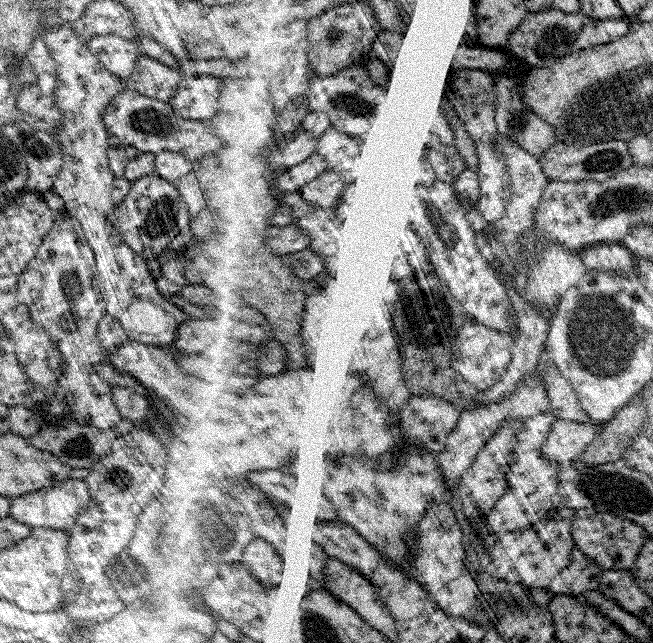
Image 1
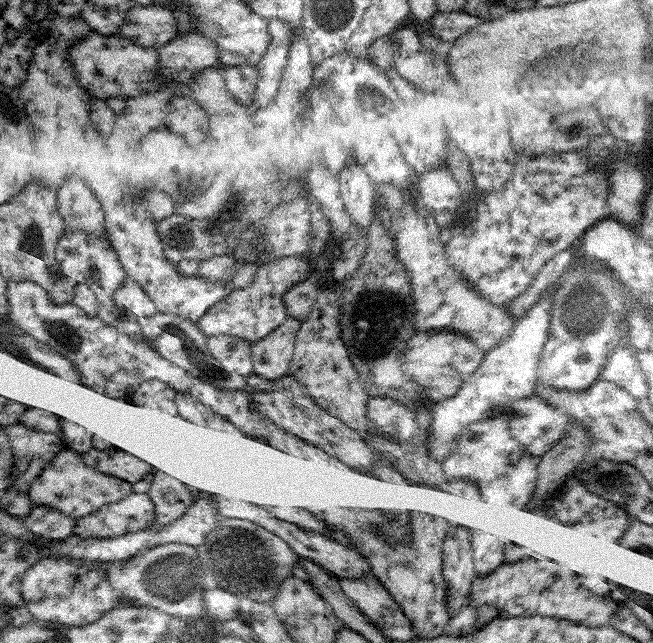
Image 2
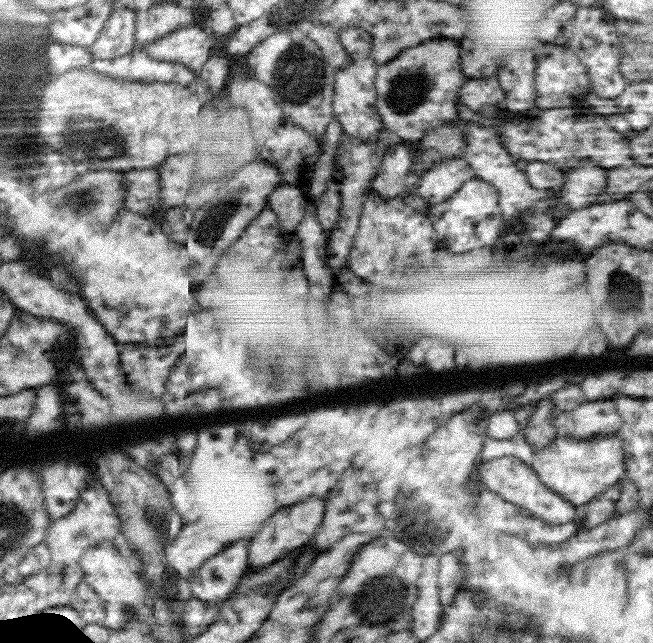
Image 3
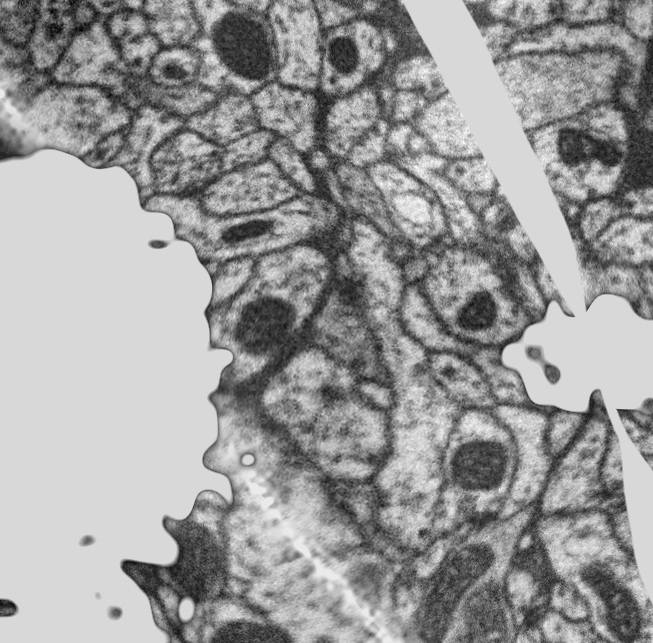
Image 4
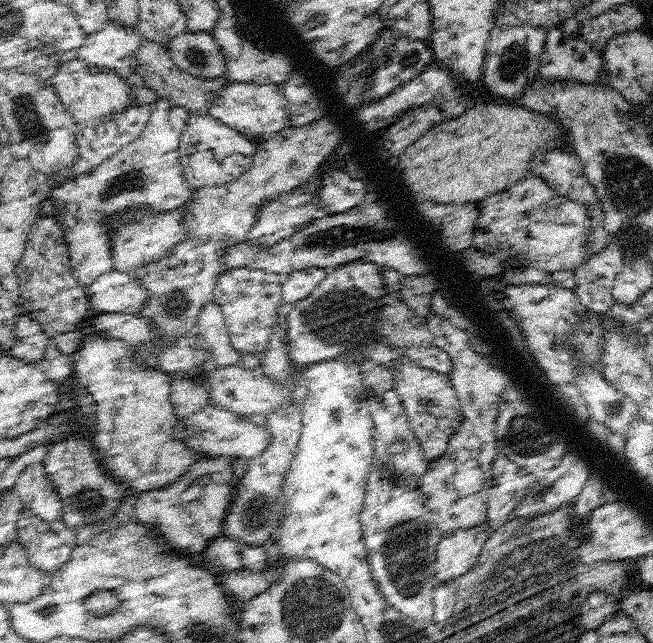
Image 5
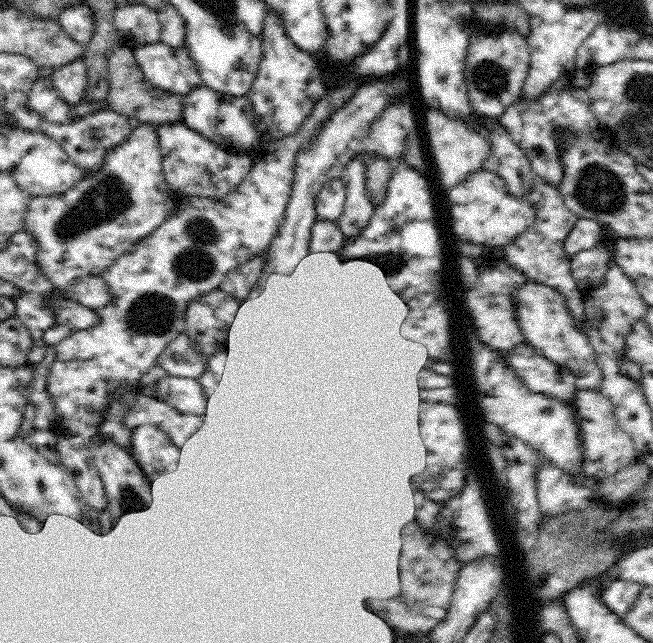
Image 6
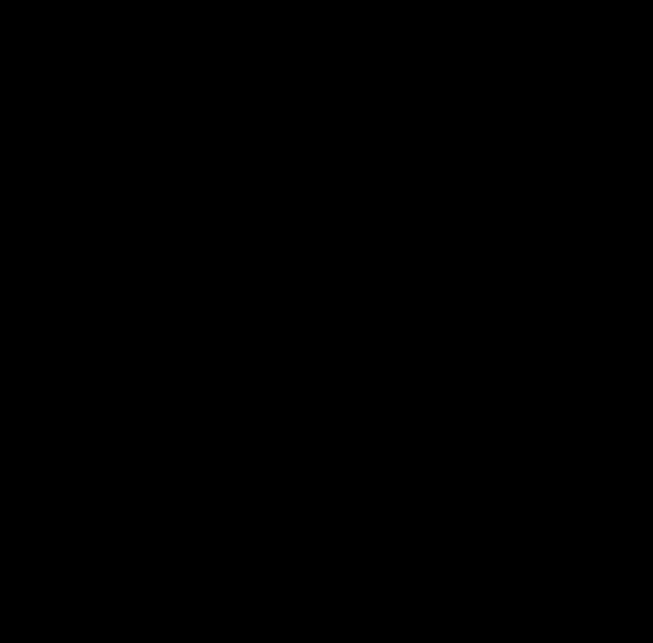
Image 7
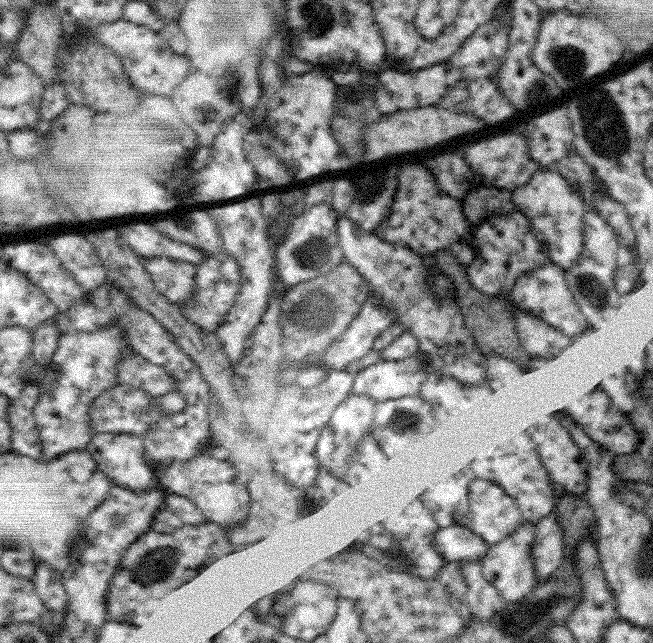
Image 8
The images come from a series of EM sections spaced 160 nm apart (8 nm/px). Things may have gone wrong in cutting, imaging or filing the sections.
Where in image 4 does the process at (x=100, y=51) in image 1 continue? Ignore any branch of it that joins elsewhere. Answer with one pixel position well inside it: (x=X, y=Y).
(x=138, y=47)

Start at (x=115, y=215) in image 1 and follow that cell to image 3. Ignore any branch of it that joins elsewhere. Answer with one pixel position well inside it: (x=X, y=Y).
(x=471, y=218)

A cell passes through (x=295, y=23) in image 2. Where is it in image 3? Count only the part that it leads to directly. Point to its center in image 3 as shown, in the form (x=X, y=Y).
(x=325, y=39)

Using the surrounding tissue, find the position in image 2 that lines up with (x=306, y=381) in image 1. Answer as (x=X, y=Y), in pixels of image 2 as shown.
(x=293, y=382)

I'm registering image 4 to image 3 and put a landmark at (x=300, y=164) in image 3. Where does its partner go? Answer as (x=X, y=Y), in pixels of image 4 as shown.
(x=339, y=125)

